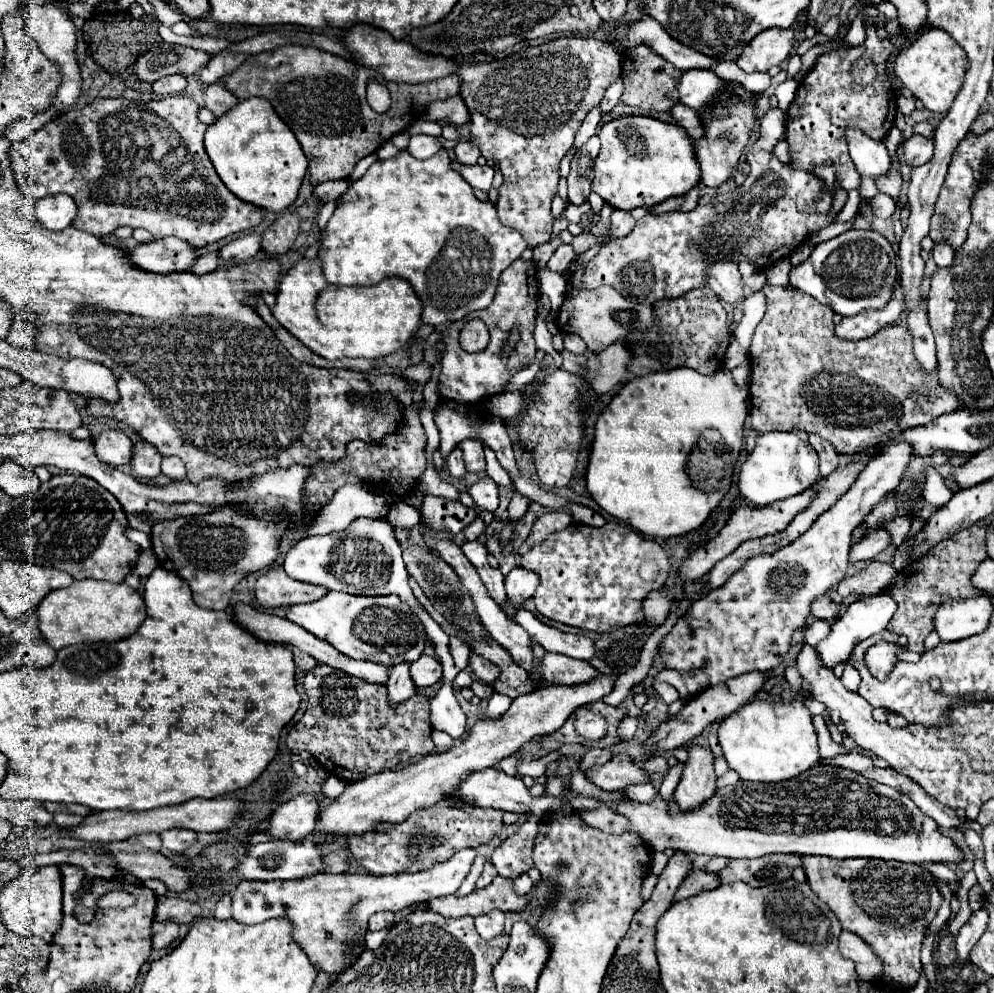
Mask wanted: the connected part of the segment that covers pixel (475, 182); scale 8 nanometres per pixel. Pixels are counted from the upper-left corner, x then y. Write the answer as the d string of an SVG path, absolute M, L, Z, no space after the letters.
M451 160L451 168L453 168L455 172L459 172L473 188L485 190L485 192L491 190L495 170L493 170L489 164L485 164L485 166L481 166L481 164L467 166L467 164L461 164L459 160Z

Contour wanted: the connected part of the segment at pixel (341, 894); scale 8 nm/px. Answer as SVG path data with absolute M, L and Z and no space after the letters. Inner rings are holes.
M465 848L453 854L447 862L441 862L425 872L417 874L313 874L299 880L269 880L269 882L239 882L231 892L231 912L237 922L259 924L269 918L287 918L293 922L293 938L309 954L309 960L317 970L327 974L343 970L341 962L341 938L357 932L357 920L367 922L373 912L391 910L399 912L415 902L433 900L439 896L455 894L467 878L471 864L477 856L475 848ZM353 914L353 922L349 922Z

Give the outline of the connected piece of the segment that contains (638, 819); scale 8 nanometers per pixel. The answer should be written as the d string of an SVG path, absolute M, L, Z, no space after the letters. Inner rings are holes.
M817 764L813 770L791 778L789 782L781 782L777 786L761 784L761 782L743 782L739 780L733 786L725 786L717 790L717 794L701 808L691 812L679 812L675 804L667 806L661 796L651 804L639 802L623 802L621 806L609 806L595 798L577 798L571 792L563 794L569 800L569 806L575 810L583 810L583 818L589 826L601 828L609 834L623 834L625 830L637 830L653 850L683 850L693 854L711 854L711 856L727 856L727 858L759 858L765 854L787 852L787 854L823 854L831 858L881 858L881 860L897 860L911 864L959 864L963 862L963 852L959 846L945 834L939 832L937 822L923 814L915 802L875 780L865 778L863 774Z

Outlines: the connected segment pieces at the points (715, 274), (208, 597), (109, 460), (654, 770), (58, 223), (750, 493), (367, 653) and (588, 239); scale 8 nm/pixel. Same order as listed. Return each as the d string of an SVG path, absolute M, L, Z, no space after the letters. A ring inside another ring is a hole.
M715 262L709 268L709 288L725 304L737 304L745 298L743 278L735 262Z
M225 504L209 514L203 516L179 516L173 520L161 520L155 522L153 530L151 530L151 542L153 542L153 552L159 560L159 564L169 570L175 572L177 576L185 578L185 582L191 586L193 592L193 600L197 602L197 606L201 608L209 608L209 610L227 610L231 604L231 590L233 586L245 578L251 572L257 572L265 566L269 566L271 562L277 560L279 556L279 538L281 532L289 528L285 518L281 522L267 522L261 518L255 518L247 512L237 512L237 506Z
M105 430L95 440L97 458L109 466L125 466L131 458L131 440L121 430Z
M651 756L643 762L643 768L651 774L665 774L667 772L667 760L663 756Z
M53 194L33 202L35 216L49 230L65 230L77 216L77 204L67 194Z
M765 432L757 436L757 444L739 472L739 492L745 500L765 506L775 500L795 496L819 480L819 458L815 448L801 440L795 432Z
M327 592L321 600L287 608L287 618L301 624L317 638L327 640L345 656L369 660L383 666L415 662L425 648L421 620L397 596L355 596L345 592Z
M579 234L579 236L573 236L573 244L571 246L573 246L575 254L583 254L593 246L593 242L597 242L597 238L593 238L591 234Z

